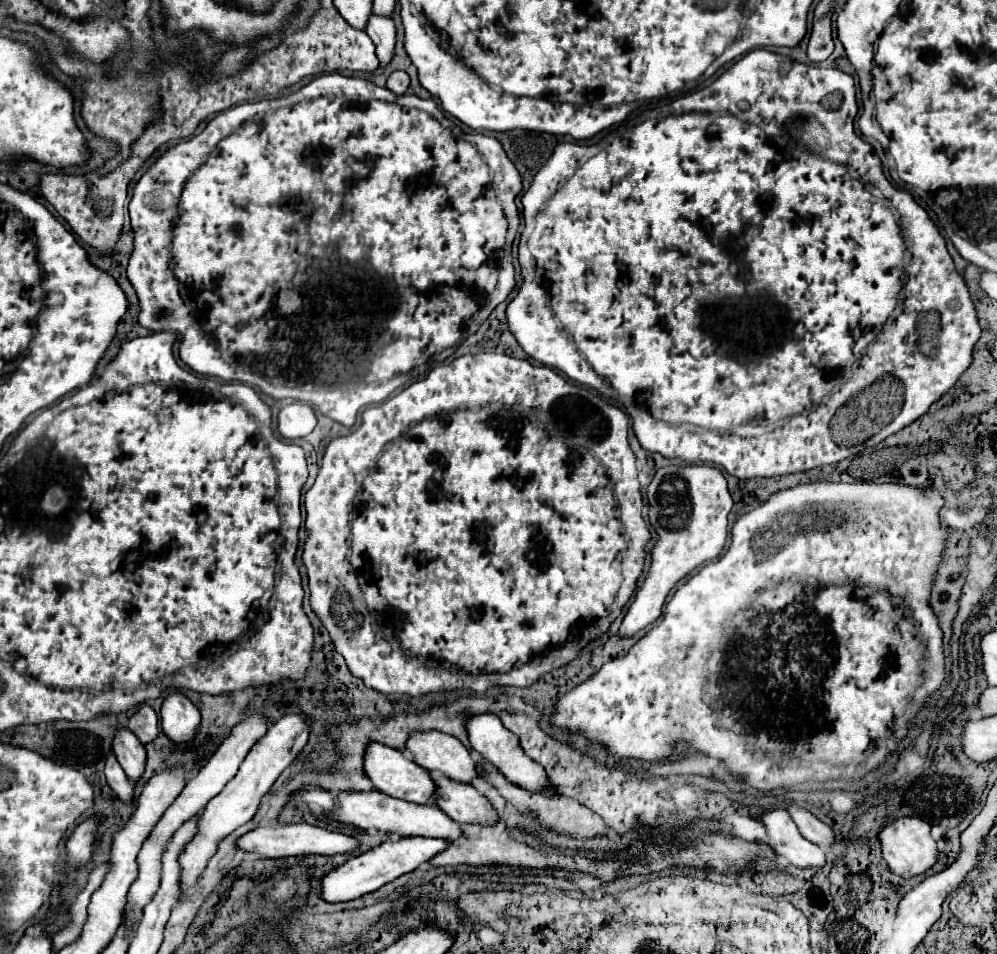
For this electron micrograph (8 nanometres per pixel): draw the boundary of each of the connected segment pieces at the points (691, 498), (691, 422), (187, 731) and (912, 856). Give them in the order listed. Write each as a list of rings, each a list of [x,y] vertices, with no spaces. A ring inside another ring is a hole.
[[[665,466],[659,468],[647,488],[649,522],[659,540],[653,548],[653,560],[645,584],[639,588],[633,604],[629,606],[619,636],[631,638],[645,630],[661,616],[661,608],[669,590],[685,574],[695,570],[707,560],[715,560],[727,542],[727,514],[733,506],[727,482],[717,468],[709,466]]]
[[[755,50],[755,52],[751,52],[751,54],[747,54],[747,56],[745,56],[745,58],[741,58],[741,60],[739,60],[739,62],[735,62],[735,64],[733,64],[733,66],[731,66],[731,68],[729,68],[729,70],[727,70],[727,72],[723,72],[723,74],[721,74],[721,76],[719,76],[719,78],[717,78],[717,80],[715,80],[715,82],[711,82],[711,84],[709,84],[709,86],[705,86],[705,88],[703,88],[703,90],[699,90],[699,92],[693,92],[693,94],[688,94],[688,95],[685,95],[685,96],[681,96],[681,97],[678,97],[678,98],[676,98],[676,99],[674,99],[674,100],[673,100],[673,101],[671,101],[671,102],[667,102],[667,103],[665,103],[665,104],[662,104],[662,105],[660,105],[660,106],[658,106],[658,107],[656,107],[656,108],[654,108],[654,109],[651,109],[651,110],[647,110],[647,111],[645,111],[645,112],[643,112],[643,113],[642,113],[642,114],[641,114],[641,115],[640,115],[640,116],[639,116],[639,119],[638,119],[638,120],[637,120],[637,121],[636,121],[636,122],[635,122],[635,123],[636,123],[636,124],[635,124],[635,126],[631,126],[631,128],[625,128],[625,130],[623,130],[623,132],[621,132],[621,134],[617,134],[617,136],[615,136],[615,138],[613,138],[613,142],[610,142],[610,139],[609,139],[609,138],[611,138],[611,137],[613,137],[613,134],[610,134],[610,135],[609,135],[609,136],[607,136],[607,137],[605,137],[605,138],[604,138],[604,140],[602,140],[602,141],[600,141],[600,142],[599,142],[599,143],[597,143],[597,144],[595,144],[595,145],[590,145],[590,146],[579,146],[579,144],[557,144],[557,146],[555,146],[555,150],[553,150],[553,154],[551,154],[551,158],[549,158],[549,160],[547,160],[547,164],[545,164],[545,166],[543,166],[543,168],[541,168],[541,170],[539,170],[539,172],[537,172],[537,174],[535,174],[535,176],[533,176],[533,180],[531,180],[531,186],[529,186],[529,190],[527,190],[527,192],[525,192],[525,194],[523,194],[523,198],[521,198],[521,204],[523,204],[523,220],[525,220],[525,230],[523,230],[523,234],[521,234],[521,242],[519,242],[519,248],[518,248],[518,259],[519,259],[519,262],[520,262],[520,265],[521,265],[521,273],[522,273],[522,277],[523,277],[523,283],[522,283],[522,285],[521,285],[521,286],[520,286],[520,288],[519,288],[519,292],[518,292],[518,294],[517,294],[517,295],[516,295],[516,297],[515,297],[515,298],[513,298],[513,300],[511,300],[511,303],[509,303],[509,306],[507,306],[507,324],[509,324],[509,332],[511,332],[511,334],[513,334],[513,336],[515,336],[515,340],[517,340],[517,344],[519,344],[519,346],[521,346],[521,348],[523,348],[523,350],[525,350],[525,352],[527,352],[527,354],[529,354],[529,356],[531,356],[531,358],[533,358],[533,360],[537,360],[537,362],[541,362],[541,364],[545,364],[545,366],[549,366],[549,368],[555,368],[555,370],[559,370],[559,372],[563,372],[563,374],[565,374],[565,376],[569,376],[569,378],[571,378],[571,380],[575,380],[575,382],[579,382],[579,384],[581,384],[581,385],[583,385],[583,386],[586,386],[586,387],[590,387],[590,388],[595,388],[595,390],[597,390],[597,392],[599,392],[599,394],[603,394],[603,396],[607,396],[607,398],[608,398],[608,399],[611,399],[611,400],[615,400],[615,401],[617,401],[617,402],[619,402],[619,403],[620,403],[620,404],[622,404],[622,405],[623,405],[623,406],[624,406],[624,407],[625,407],[625,408],[627,408],[627,412],[629,412],[629,416],[631,416],[631,418],[633,418],[633,428],[635,428],[635,434],[637,434],[637,438],[639,438],[639,442],[641,442],[641,446],[643,446],[643,448],[645,448],[645,450],[649,450],[649,452],[657,452],[657,454],[661,454],[661,456],[665,456],[665,458],[679,458],[679,460],[683,460],[683,462],[713,462],[713,464],[717,464],[717,466],[723,466],[723,468],[725,468],[725,470],[727,470],[727,472],[729,472],[729,474],[731,474],[731,476],[735,476],[735,478],[741,478],[741,480],[749,480],[749,478],[771,478],[771,476],[781,476],[781,474],[795,474],[795,472],[807,472],[807,470],[811,470],[811,468],[817,468],[817,466],[827,466],[827,464],[831,464],[831,466],[833,466],[833,464],[839,464],[839,462],[843,462],[843,460],[845,460],[845,458],[849,458],[849,456],[853,456],[853,454],[857,454],[857,452],[859,452],[859,448],[863,448],[863,446],[865,446],[865,448],[869,448],[869,446],[877,446],[877,444],[879,444],[879,442],[883,442],[883,440],[885,440],[885,438],[887,438],[887,436],[891,436],[891,434],[895,434],[895,432],[899,432],[899,430],[903,430],[903,428],[905,428],[905,426],[909,426],[909,424],[913,424],[913,422],[915,422],[915,420],[917,420],[917,418],[921,418],[921,416],[923,416],[923,414],[925,414],[925,412],[927,412],[927,410],[929,410],[929,406],[931,406],[931,404],[933,404],[933,402],[937,402],[937,400],[939,400],[939,398],[941,398],[941,396],[943,396],[943,394],[945,394],[945,392],[949,392],[949,390],[951,390],[951,388],[953,388],[953,386],[955,386],[955,382],[957,382],[957,380],[959,380],[959,376],[961,376],[961,374],[963,374],[963,372],[965,372],[965,370],[967,370],[967,368],[969,368],[969,364],[971,364],[971,360],[973,360],[973,346],[975,346],[975,344],[977,344],[977,340],[979,340],[979,338],[981,338],[981,326],[979,326],[979,320],[977,320],[977,312],[975,312],[975,304],[973,304],[973,302],[971,302],[971,296],[969,296],[969,290],[968,290],[968,287],[967,287],[967,285],[966,285],[966,284],[965,284],[965,281],[964,281],[964,280],[963,280],[963,278],[962,278],[962,276],[959,276],[959,272],[957,272],[957,270],[955,270],[955,264],[953,264],[953,258],[951,258],[951,256],[949,256],[949,252],[947,252],[947,244],[945,244],[945,240],[943,240],[943,236],[941,236],[941,234],[939,234],[939,230],[937,230],[937,226],[935,226],[935,224],[933,224],[933,222],[931,222],[931,218],[929,218],[929,214],[927,214],[927,212],[925,212],[925,210],[923,210],[923,208],[922,208],[922,207],[921,207],[921,206],[920,206],[920,205],[919,205],[919,204],[918,204],[918,203],[917,203],[917,202],[916,202],[916,201],[915,201],[915,200],[914,200],[914,199],[913,199],[913,196],[912,196],[912,195],[911,195],[911,194],[909,194],[909,193],[908,193],[908,192],[907,192],[907,191],[905,191],[905,190],[903,190],[903,189],[898,189],[898,188],[896,188],[896,187],[895,187],[895,185],[894,185],[894,184],[892,184],[892,183],[891,183],[891,182],[887,182],[887,178],[886,178],[886,177],[885,177],[885,175],[884,175],[884,173],[883,173],[883,169],[882,169],[882,164],[881,164],[881,161],[880,161],[880,159],[879,159],[879,157],[878,157],[878,156],[877,156],[877,155],[876,155],[876,154],[875,154],[875,152],[874,152],[874,150],[873,150],[873,148],[872,148],[872,146],[871,146],[871,145],[870,145],[870,144],[869,144],[869,143],[867,143],[867,142],[865,142],[865,141],[864,141],[864,140],[863,140],[863,139],[861,139],[861,138],[860,138],[860,137],[859,137],[859,136],[857,136],[857,134],[855,134],[855,130],[853,130],[853,120],[855,120],[855,116],[857,116],[857,110],[859,110],[859,108],[857,108],[857,98],[856,98],[856,96],[855,96],[855,95],[856,95],[856,86],[855,86],[855,80],[854,80],[854,78],[853,78],[853,76],[849,76],[849,74],[845,74],[845,72],[841,72],[841,70],[837,70],[837,68],[819,68],[819,66],[809,66],[809,64],[801,64],[801,62],[795,62],[795,60],[791,60],[791,58],[787,58],[787,56],[781,56],[781,54],[775,54],[775,52],[769,52],[769,50]],[[795,116],[813,116],[813,118],[815,118],[815,120],[821,120],[821,126],[823,126],[823,128],[825,128],[825,130],[827,130],[827,134],[829,134],[829,144],[827,144],[827,150],[825,150],[825,152],[821,152],[821,156],[825,156],[825,158],[821,158],[821,156],[819,156],[819,154],[813,154],[813,153],[807,153],[807,152],[804,152],[804,151],[800,151],[800,150],[794,150],[794,151],[793,151],[793,152],[789,152],[789,150],[785,150],[785,148],[779,148],[779,146],[777,146],[777,144],[773,144],[773,142],[771,142],[771,138],[769,138],[769,136],[767,136],[767,134],[765,134],[765,132],[763,132],[763,130],[761,130],[761,128],[759,128],[759,126],[757,126],[757,124],[767,124],[767,122],[769,122],[769,120],[775,120],[775,122],[777,122],[777,124],[781,124],[781,126],[783,126],[783,124],[787,124],[787,122],[789,122],[789,120],[791,120],[791,118],[795,118]],[[773,170],[777,170],[777,192],[773,192]],[[883,198],[885,198],[885,200],[887,200],[887,202],[889,202],[889,206],[893,206],[893,208],[895,208],[895,210],[897,210],[897,214],[899,214],[899,218],[901,218],[901,226],[899,226],[899,220],[897,220],[897,216],[895,216],[895,212],[893,212],[893,210],[891,210],[891,208],[889,208],[889,206],[887,206],[887,204],[885,204],[885,202],[883,202]],[[905,244],[907,244],[907,258],[905,258],[905,274],[903,274],[903,276],[901,276],[901,268],[903,268],[903,254],[905,254]],[[901,282],[903,282],[903,311],[902,311],[902,313],[901,313],[901,314],[900,314],[900,315],[899,315],[899,317],[898,317],[898,318],[897,318],[897,319],[896,319],[896,320],[895,320],[895,321],[894,321],[894,323],[893,323],[893,325],[891,325],[891,327],[889,327],[889,328],[888,328],[888,329],[885,329],[885,330],[883,330],[883,327],[884,327],[884,325],[885,325],[885,324],[886,324],[886,322],[887,322],[887,320],[889,320],[889,316],[891,316],[891,314],[893,314],[893,310],[895,310],[895,308],[897,308],[897,304],[899,304],[899,296],[901,296]],[[925,310],[927,310],[927,312],[933,312],[933,314],[939,314],[939,326],[937,326],[937,322],[919,322],[919,320],[923,320],[923,314],[925,314]],[[851,380],[865,380],[865,384],[863,384],[863,386],[861,386],[861,388],[853,388],[853,390],[851,390],[851,384],[853,384],[853,382],[851,382]]]
[[[173,692],[165,698],[161,708],[161,728],[173,744],[193,740],[199,732],[199,724],[201,714],[187,696],[183,696],[181,692]]]
[[[897,818],[893,824],[881,830],[879,834],[883,858],[889,864],[891,872],[897,876],[919,876],[933,868],[939,858],[937,842],[931,838],[931,824],[921,818]]]

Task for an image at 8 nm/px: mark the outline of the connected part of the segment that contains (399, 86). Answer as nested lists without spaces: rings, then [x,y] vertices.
[[[397,70],[397,72],[393,72],[389,78],[387,78],[387,88],[393,92],[393,94],[405,94],[407,92],[407,88],[409,88],[409,76],[407,76],[407,72],[403,72],[403,70]]]

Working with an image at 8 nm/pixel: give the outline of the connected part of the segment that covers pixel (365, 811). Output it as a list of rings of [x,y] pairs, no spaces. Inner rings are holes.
[[[345,792],[339,796],[339,810],[331,814],[333,820],[357,826],[361,830],[377,828],[381,832],[393,832],[399,834],[401,838],[405,836],[431,836],[431,838],[443,838],[449,842],[457,842],[463,838],[461,826],[451,820],[439,806],[419,806],[413,802],[397,800],[391,796],[385,796],[383,792]],[[387,828],[387,830],[383,830]]]

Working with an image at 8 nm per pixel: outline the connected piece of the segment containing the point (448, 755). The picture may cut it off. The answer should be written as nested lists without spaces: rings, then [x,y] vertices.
[[[435,730],[429,734],[415,734],[409,738],[405,750],[433,776],[447,776],[463,784],[471,784],[481,776],[469,750],[453,736]]]

